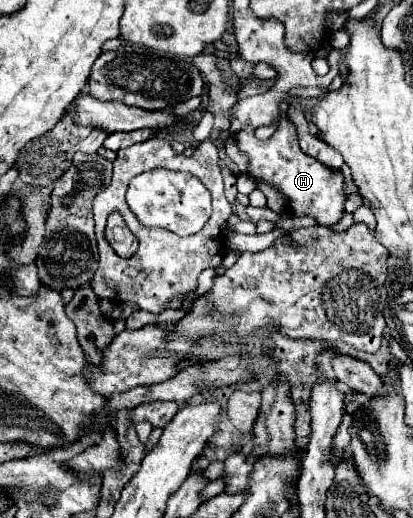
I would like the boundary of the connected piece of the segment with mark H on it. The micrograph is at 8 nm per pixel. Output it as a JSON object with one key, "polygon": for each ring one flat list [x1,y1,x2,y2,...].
{"polygon":[[286,118,280,120,278,130,268,140,258,140,254,132,256,128,244,128,234,136,238,148,248,156,248,176,276,186,288,198,286,210,292,218,310,216,322,226,338,224,344,216,344,202,348,198,342,172,330,170,316,158,304,154,298,146,296,128]]}

